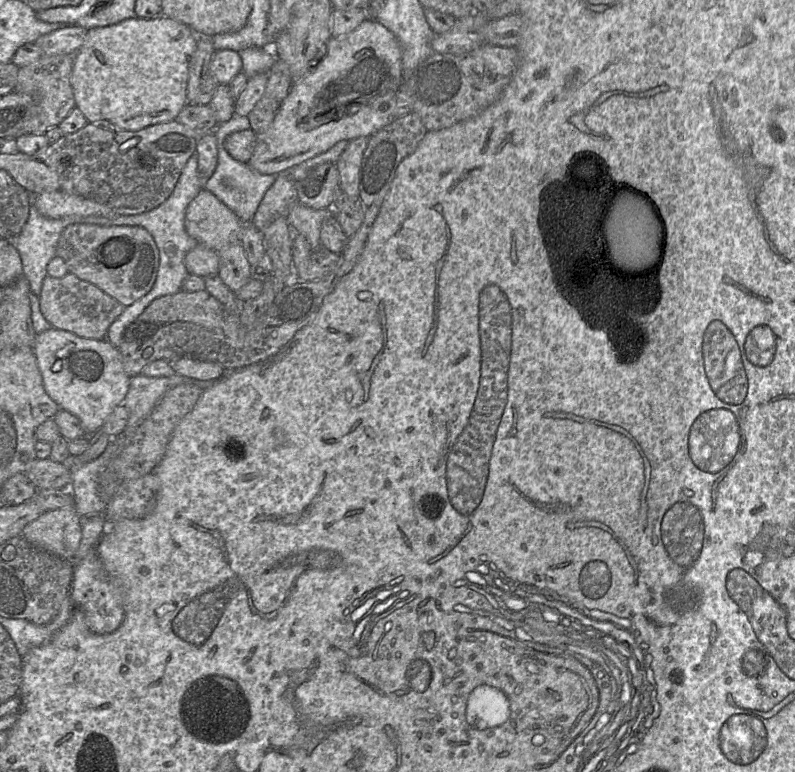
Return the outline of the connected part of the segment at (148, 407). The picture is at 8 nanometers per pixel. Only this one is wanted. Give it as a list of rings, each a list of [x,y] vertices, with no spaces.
[[[139,374],[131,378],[128,392],[121,404],[129,412],[128,424],[122,436],[126,439],[130,438],[141,422],[151,414],[164,394],[171,388],[185,383],[195,384],[205,390],[215,381],[201,381],[180,375],[151,378]]]

